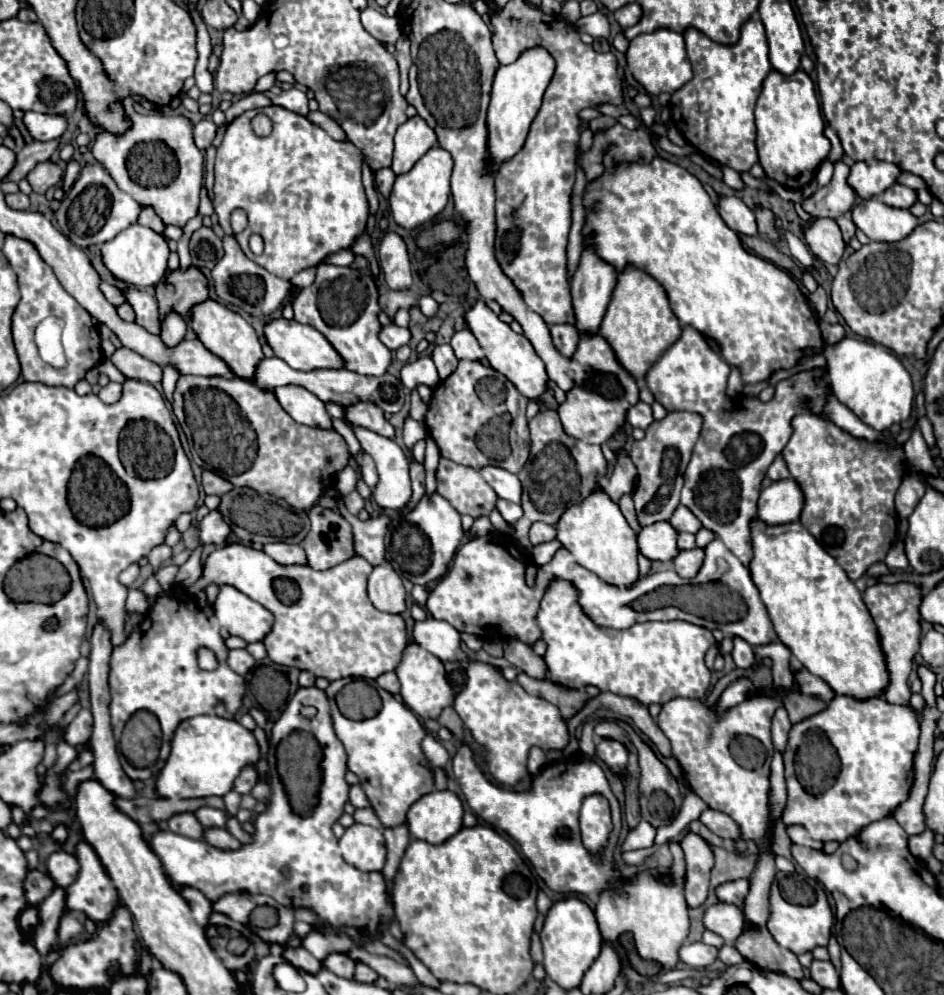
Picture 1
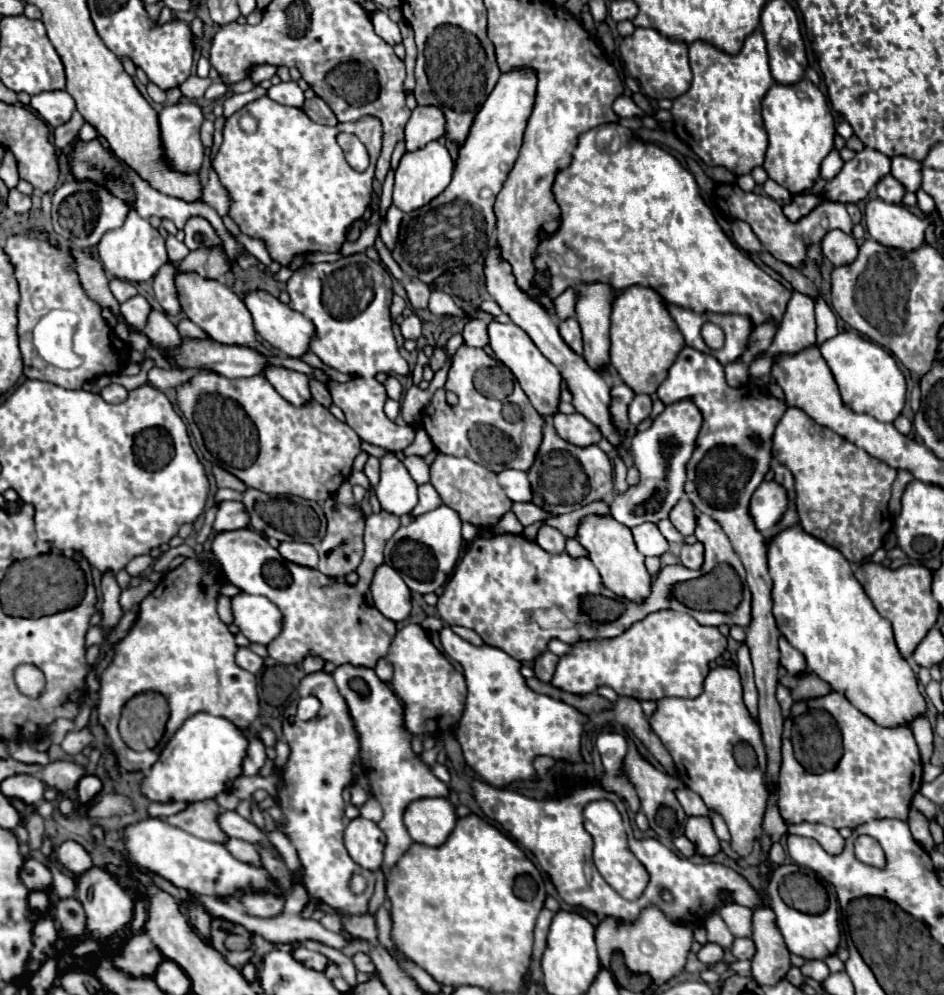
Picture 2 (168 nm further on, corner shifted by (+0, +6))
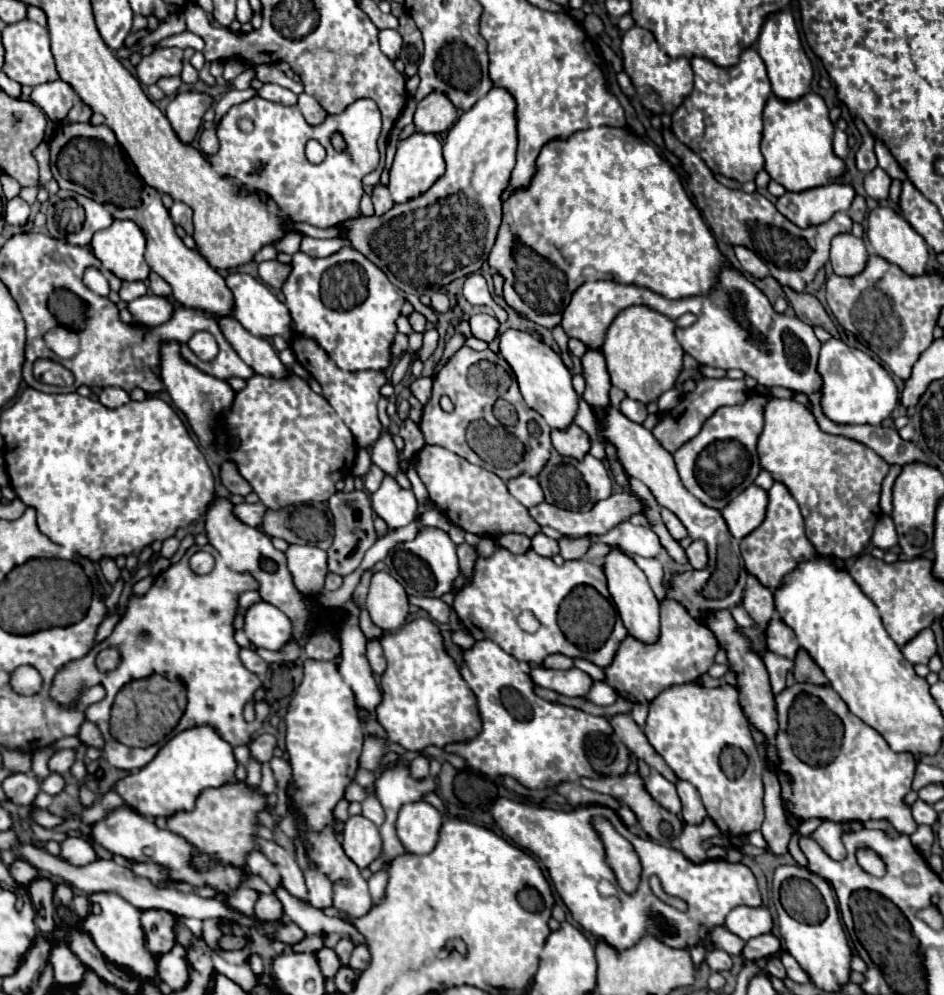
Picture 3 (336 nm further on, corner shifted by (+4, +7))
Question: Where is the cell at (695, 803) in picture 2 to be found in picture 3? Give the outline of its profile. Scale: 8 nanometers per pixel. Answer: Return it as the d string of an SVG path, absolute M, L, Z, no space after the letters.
M652 770L652 774L644 780L644 788L646 788L646 792L648 792L662 808L666 808L666 810L672 812L672 814L678 814L678 812L680 812L682 804L680 804L680 800L678 800L676 786L674 786L672 782L668 782L662 774L658 774L658 772Z

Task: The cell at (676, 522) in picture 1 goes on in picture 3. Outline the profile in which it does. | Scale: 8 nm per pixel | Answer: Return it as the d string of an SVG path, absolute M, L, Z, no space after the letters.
M662 508L662 520L664 520L668 532L670 532L676 540L682 540L682 538L688 536L688 530L684 528L684 524L682 524L668 508Z

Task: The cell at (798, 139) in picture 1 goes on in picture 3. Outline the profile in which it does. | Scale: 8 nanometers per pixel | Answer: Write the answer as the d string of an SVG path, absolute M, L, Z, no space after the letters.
M806 94L796 102L784 102L772 96L764 108L764 170L788 192L802 192L824 184L842 182L846 164L834 154L832 136L834 124L830 122L829 109L818 94Z

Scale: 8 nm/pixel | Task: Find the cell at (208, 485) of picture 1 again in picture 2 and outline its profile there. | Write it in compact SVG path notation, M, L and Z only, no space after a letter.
M218 465L212 467L212 473L214 473L214 479L216 479L216 487L228 487L228 489L236 489L236 491L246 491L246 485L238 477L230 475L228 471L220 469Z

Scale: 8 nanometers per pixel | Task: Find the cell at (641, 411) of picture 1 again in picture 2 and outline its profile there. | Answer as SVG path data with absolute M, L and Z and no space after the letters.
M636 395L628 407L628 417L630 417L630 423L636 427L640 421L644 421L648 415L650 415L650 409L652 409L652 399L650 395Z

